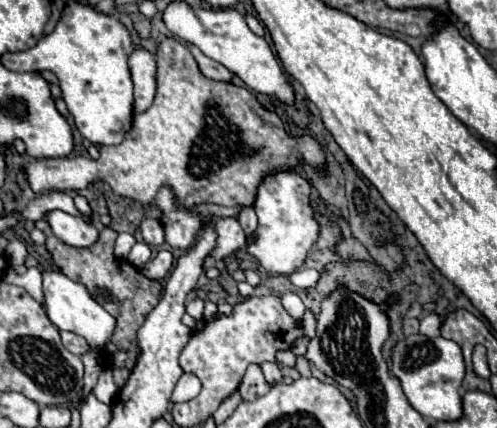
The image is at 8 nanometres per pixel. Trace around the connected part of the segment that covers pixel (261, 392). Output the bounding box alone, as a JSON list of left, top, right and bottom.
[239,364,271,402]

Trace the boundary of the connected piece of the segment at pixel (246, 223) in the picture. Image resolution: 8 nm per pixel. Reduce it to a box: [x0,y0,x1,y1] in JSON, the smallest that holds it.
[237,206,257,238]

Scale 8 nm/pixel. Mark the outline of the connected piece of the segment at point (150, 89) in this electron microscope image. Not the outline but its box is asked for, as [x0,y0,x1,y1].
[129,48,157,114]

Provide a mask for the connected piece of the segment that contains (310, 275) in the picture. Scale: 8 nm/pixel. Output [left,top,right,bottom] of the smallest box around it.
[289,270,321,288]

